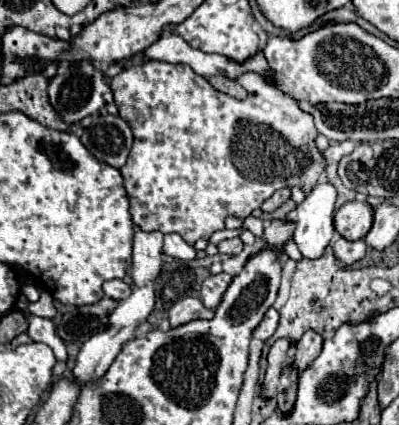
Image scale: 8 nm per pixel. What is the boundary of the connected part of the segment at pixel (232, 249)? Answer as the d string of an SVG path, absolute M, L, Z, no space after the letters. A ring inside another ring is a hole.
M232 237L232 239L218 243L218 251L226 253L226 255L238 255L242 251L242 247L244 247L244 243L240 241L240 237Z

